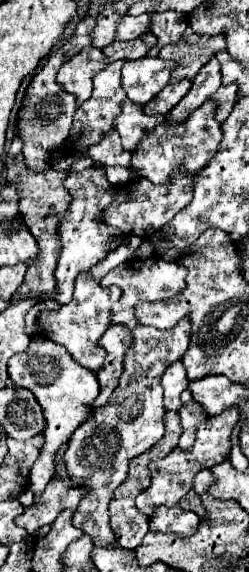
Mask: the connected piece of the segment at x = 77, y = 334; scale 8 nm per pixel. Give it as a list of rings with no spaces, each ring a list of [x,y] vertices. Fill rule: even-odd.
[[[80,274],[74,284],[72,304],[66,304],[60,310],[42,310],[38,316],[38,322],[44,328],[44,336],[48,340],[62,344],[80,366],[96,372],[104,366],[104,360],[106,360],[106,352],[104,348],[98,346],[98,342],[104,330],[112,324],[112,306],[114,302],[120,300],[120,296],[122,296],[120,288],[116,286],[102,288],[92,280],[90,274]]]

